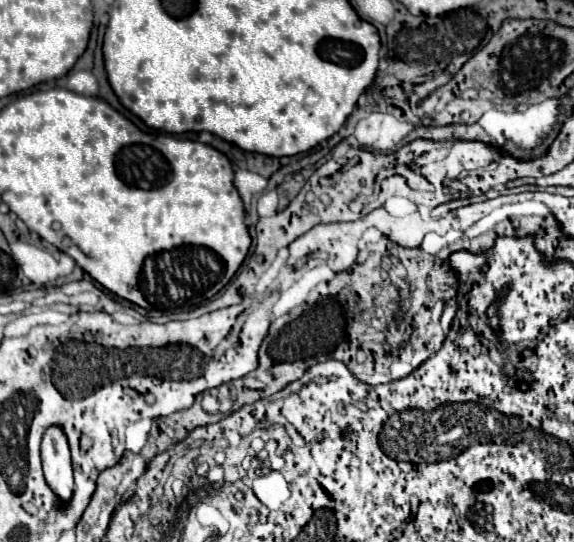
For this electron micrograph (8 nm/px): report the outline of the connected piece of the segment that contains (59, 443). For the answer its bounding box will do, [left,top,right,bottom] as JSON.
[41,425,73,501]

